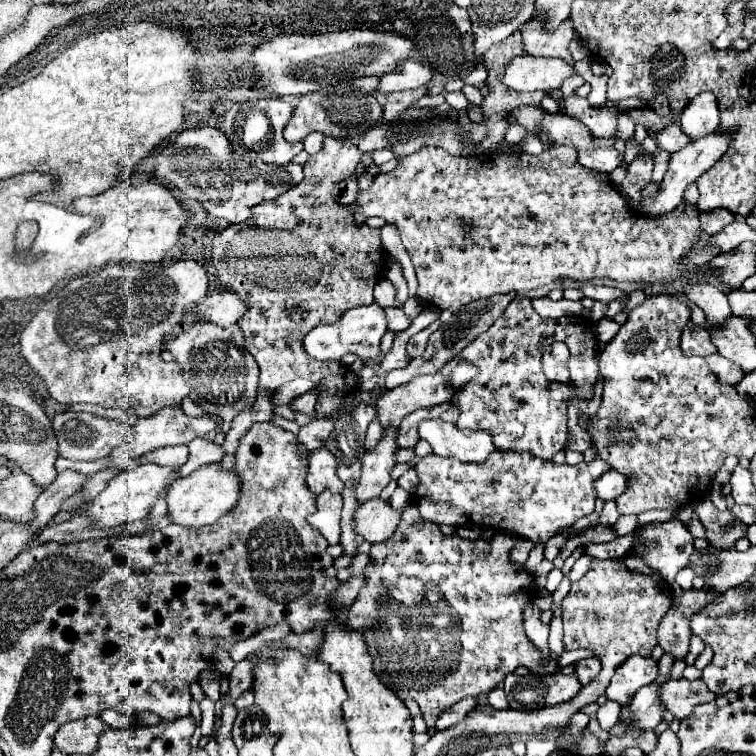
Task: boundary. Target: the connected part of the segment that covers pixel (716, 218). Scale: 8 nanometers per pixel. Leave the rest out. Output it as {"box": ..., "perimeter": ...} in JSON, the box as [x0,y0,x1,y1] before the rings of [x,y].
{"box":[699,209,735,235],"perimeter":[[[719,209],[719,211],[709,211],[709,213],[701,213],[699,215],[701,221],[701,229],[709,235],[715,235],[719,231],[723,231],[725,225],[735,221],[735,215],[729,209]]]}

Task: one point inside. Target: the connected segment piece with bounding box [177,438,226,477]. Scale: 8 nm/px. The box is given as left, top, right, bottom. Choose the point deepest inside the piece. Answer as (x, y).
(204, 452)

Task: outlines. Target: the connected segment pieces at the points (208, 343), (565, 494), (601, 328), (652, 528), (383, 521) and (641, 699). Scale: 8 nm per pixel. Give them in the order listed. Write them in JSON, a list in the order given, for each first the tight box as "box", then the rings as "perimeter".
[{"box":[163,323,259,433],"perimeter":[[[195,323],[183,329],[175,339],[163,343],[167,351],[173,353],[175,361],[185,371],[185,381],[191,389],[189,397],[203,411],[217,415],[223,419],[221,431],[227,433],[231,429],[231,421],[245,409],[255,403],[257,395],[257,379],[259,367],[253,355],[245,349],[245,337],[239,325],[217,327],[211,323]]]},{"box":[413,453,611,543],"perimeter":[[[433,453],[423,457],[415,465],[419,485],[413,491],[421,517],[451,527],[509,531],[523,539],[545,543],[561,529],[571,527],[579,517],[595,511],[593,481],[611,469],[599,455],[591,463],[555,465],[535,459],[535,455],[517,453],[517,469],[511,469],[507,461],[495,459],[497,455],[501,453],[495,453],[485,465],[441,459]]]},{"box":[597,319,619,343],"perimeter":[[[601,319],[599,323],[597,323],[597,333],[599,333],[599,339],[603,341],[603,343],[609,343],[609,339],[613,339],[613,335],[617,335],[617,331],[619,331],[619,323],[617,321],[613,321],[613,319]]]},{"box":[635,519,695,583],"perimeter":[[[671,519],[665,523],[649,523],[643,525],[635,547],[651,547],[645,553],[645,561],[667,581],[673,583],[675,575],[691,563],[691,555],[695,553],[693,535],[679,519]]]},{"box":[355,497,401,543],"perimeter":[[[381,497],[369,499],[369,503],[363,503],[355,513],[355,529],[369,543],[389,539],[397,529],[399,521],[401,513],[393,511],[389,501]]]},{"box":[611,683,667,735],"perimeter":[[[651,683],[647,687],[641,687],[631,703],[633,709],[633,719],[629,725],[615,725],[611,729],[611,735],[617,733],[625,733],[629,727],[637,727],[637,729],[655,729],[667,713],[667,707],[661,703],[659,699],[659,687],[661,683]]]}]

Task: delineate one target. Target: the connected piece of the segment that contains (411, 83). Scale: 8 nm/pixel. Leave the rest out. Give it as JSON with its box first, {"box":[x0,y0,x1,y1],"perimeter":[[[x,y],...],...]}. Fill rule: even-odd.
{"box":[379,59,435,91],"perimeter":[[[407,59],[393,73],[385,73],[379,83],[379,91],[405,91],[427,85],[435,75],[435,69],[427,63]]]}

